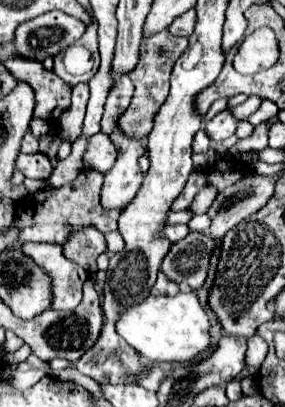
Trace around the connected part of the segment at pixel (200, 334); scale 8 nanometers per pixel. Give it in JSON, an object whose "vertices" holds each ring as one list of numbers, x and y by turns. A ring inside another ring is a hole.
{"vertices":[[152,290,148,300,120,316,116,330,140,356,152,362,194,362,210,350,210,326,208,312,200,306,196,292,184,290,176,296,162,296]]}

